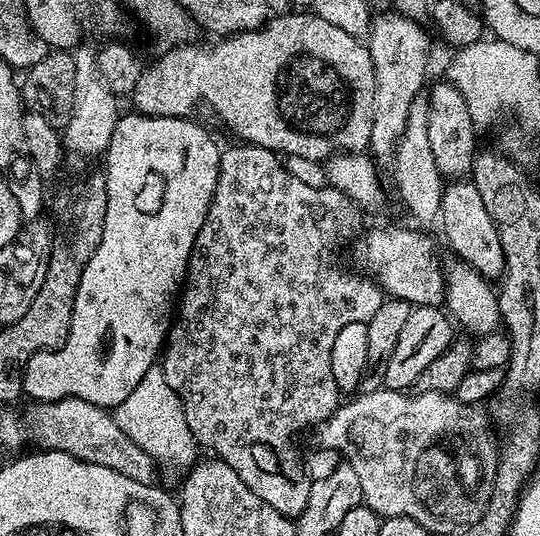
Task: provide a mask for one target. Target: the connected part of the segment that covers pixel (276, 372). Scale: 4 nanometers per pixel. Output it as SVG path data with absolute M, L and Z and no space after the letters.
M233 143L220 152L220 167L216 179L216 191L212 195L212 203L208 207L208 215L204 219L204 227L200 227L200 235L196 235L196 243L190 252L190 265L186 268L186 279L180 289L180 300L176 305L176 316L173 318L169 334L166 338L164 352L160 364L164 371L164 379L168 379L168 387L176 391L180 403L184 407L184 415L188 419L188 427L195 441L203 450L211 449L215 458L221 459L244 479L246 486L272 511L280 511L280 515L291 519L298 517L304 507L308 507L311 479L306 473L303 454L298 454L294 446L294 436L306 428L317 427L333 415L340 404L340 390L336 387L336 379L332 379L332 343L336 343L336 335L348 327L348 323L368 322L382 305L384 294L382 288L374 283L374 278L361 272L349 273L337 265L338 257L334 252L338 245L345 243L349 237L357 238L363 232L363 210L355 205L348 195L338 189L329 187L308 187L308 183L300 183L296 175L286 169L283 158L272 149L249 143Z

